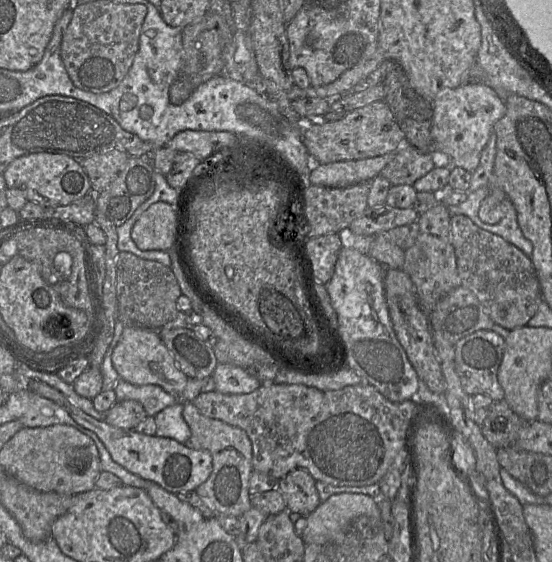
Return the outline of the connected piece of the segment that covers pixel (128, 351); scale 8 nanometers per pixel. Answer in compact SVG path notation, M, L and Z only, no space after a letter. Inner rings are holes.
M125 326L113 350L112 363L119 378L134 385L153 384L173 396L181 396L188 377L179 369L174 356L165 346L158 330L142 326Z

